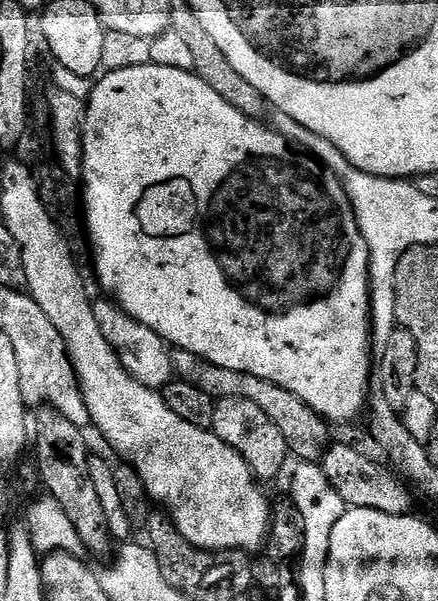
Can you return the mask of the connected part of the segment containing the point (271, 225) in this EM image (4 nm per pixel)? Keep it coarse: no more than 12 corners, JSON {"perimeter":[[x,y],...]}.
{"perimeter":[[194,71],[95,80],[99,284],[332,425],[373,384],[339,177]]}

